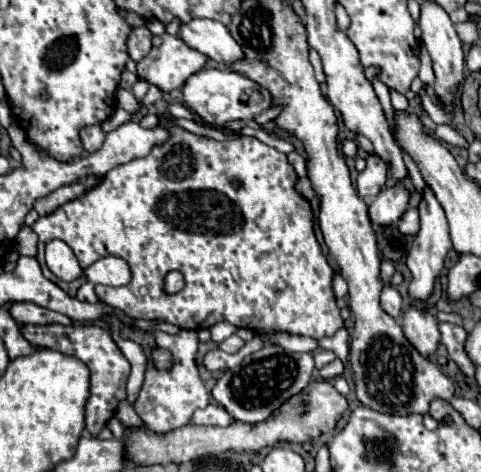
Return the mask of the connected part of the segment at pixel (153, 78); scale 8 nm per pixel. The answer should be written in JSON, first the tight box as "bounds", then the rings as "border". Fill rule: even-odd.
{"bounds":[137,34,207,92],"border":[[[171,34],[153,36],[151,52],[137,64],[137,76],[159,86],[163,92],[181,88],[187,78],[203,70],[207,56],[189,48]]]}

